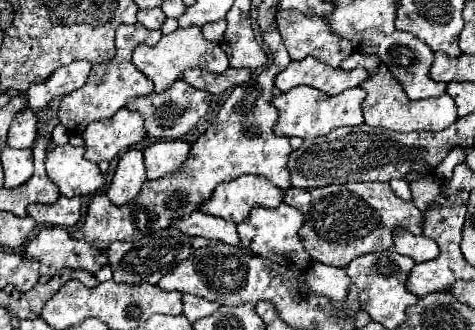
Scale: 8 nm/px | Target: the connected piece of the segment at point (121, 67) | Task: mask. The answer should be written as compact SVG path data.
M133 23L133 25L121 25L115 33L115 57L107 63L99 63L93 65L91 75L87 79L87 83L65 95L59 103L59 121L67 127L69 133L83 133L85 127L91 121L101 121L101 119L109 119L113 117L113 113L117 113L117 109L125 107L125 101L131 97L141 97L141 95L149 95L153 93L153 83L131 63L131 53L133 49L143 43L149 46L155 46L163 37L161 31L153 31L153 29L145 29L141 23Z

